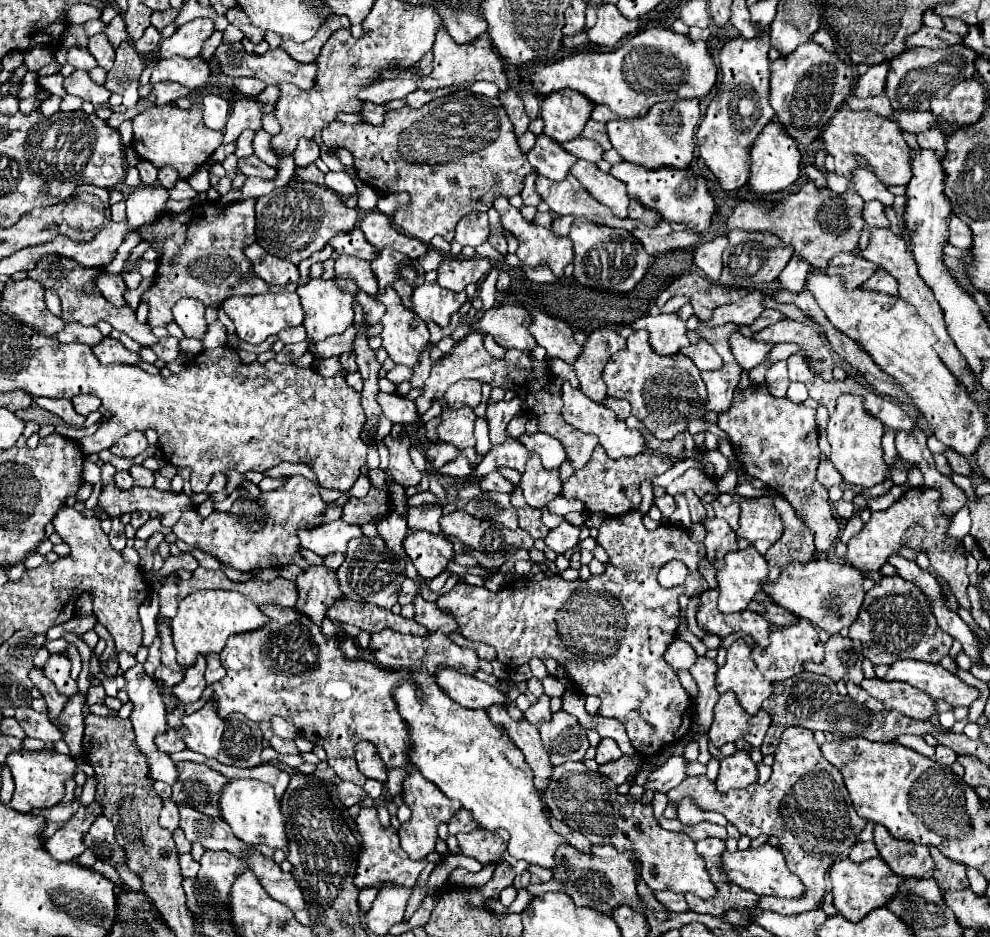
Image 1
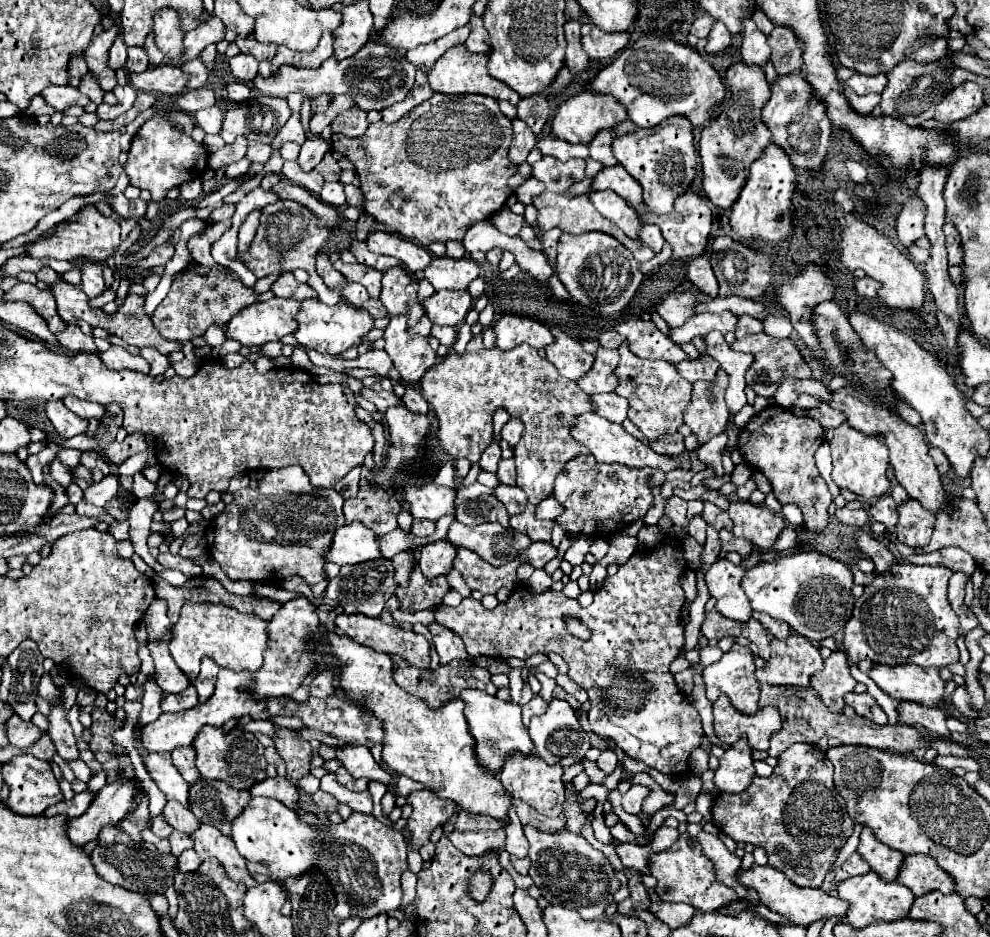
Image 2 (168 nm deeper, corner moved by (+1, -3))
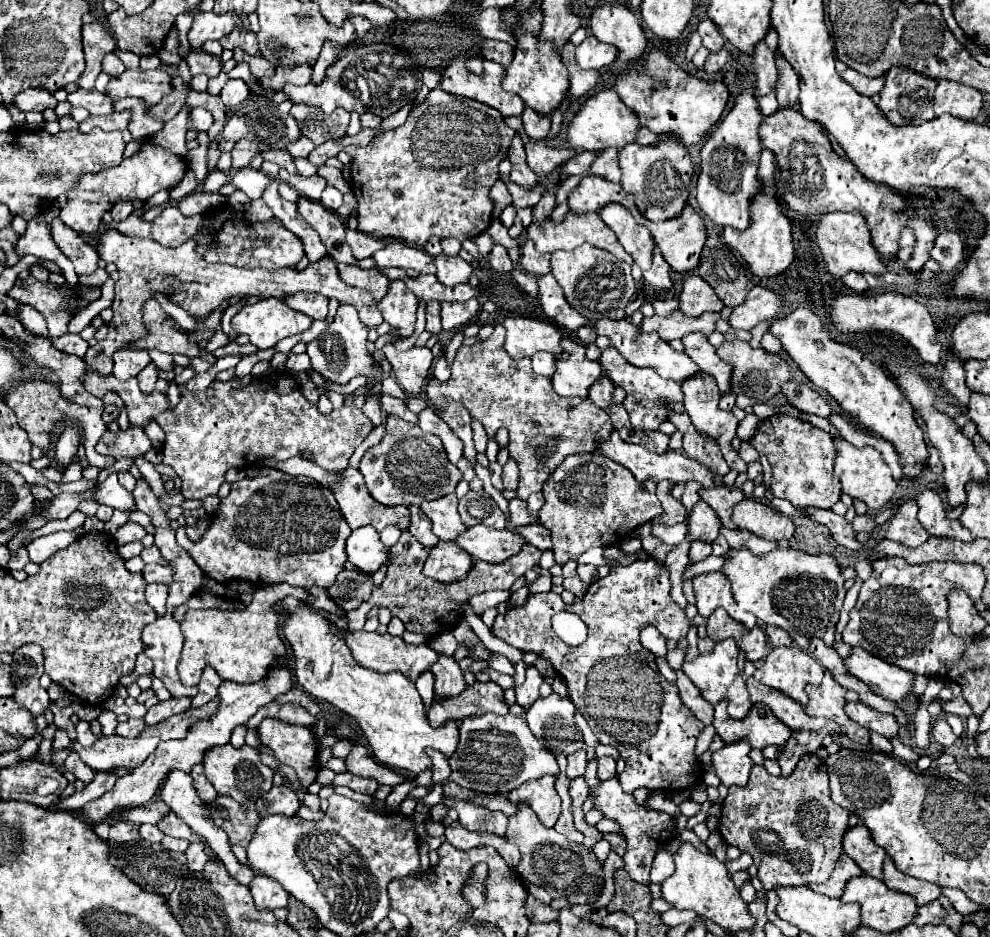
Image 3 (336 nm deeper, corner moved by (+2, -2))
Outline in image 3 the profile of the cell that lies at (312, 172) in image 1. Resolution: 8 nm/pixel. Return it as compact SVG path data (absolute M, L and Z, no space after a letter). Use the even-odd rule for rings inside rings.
M281 169L279 171L279 179L283 183L289 183L299 195L307 197L307 199L313 199L313 201L319 201L321 197L321 191L325 189L325 179L319 177L319 175L311 175L311 177L301 177L301 175L291 175L287 169Z

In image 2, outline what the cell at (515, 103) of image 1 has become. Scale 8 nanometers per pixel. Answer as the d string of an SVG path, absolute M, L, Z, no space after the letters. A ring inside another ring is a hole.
M514 120L512 130L514 130L514 136L512 136L512 144L510 144L510 150L508 150L508 158L510 158L512 164L520 166L522 162L526 162L526 156L536 146L538 138L522 120Z

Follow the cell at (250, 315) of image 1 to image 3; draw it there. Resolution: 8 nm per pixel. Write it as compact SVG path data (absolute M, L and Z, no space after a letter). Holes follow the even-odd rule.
M261 299L255 305L245 305L231 319L237 335L247 335L259 349L275 347L277 341L309 329L311 323L311 317L275 299Z

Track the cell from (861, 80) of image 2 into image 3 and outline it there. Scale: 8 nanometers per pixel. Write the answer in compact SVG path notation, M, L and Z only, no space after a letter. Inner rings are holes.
M847 69L843 75L841 75L855 91L859 91L861 95L867 95L867 97L871 97L871 95L875 95L875 93L879 93L881 91L881 87L883 87L883 83L885 83L885 77L859 77L859 73L855 73L853 69Z

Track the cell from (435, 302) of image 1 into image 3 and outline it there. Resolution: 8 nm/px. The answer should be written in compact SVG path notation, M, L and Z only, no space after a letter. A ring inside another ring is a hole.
M473 297L465 303L441 303L441 319L443 319L443 331L453 331L461 325L471 323L479 313L479 301Z

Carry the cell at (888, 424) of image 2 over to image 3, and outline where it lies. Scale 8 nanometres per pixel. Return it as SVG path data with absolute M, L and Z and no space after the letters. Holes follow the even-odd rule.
M923 489L917 497L919 505L919 521L929 531L929 535L937 537L951 537L961 541L971 541L973 535L967 527L959 525L957 519L947 519L947 507L941 499L941 495L933 489Z

